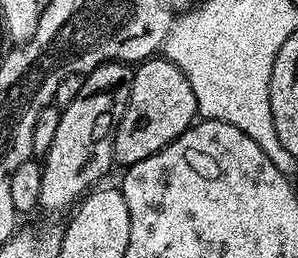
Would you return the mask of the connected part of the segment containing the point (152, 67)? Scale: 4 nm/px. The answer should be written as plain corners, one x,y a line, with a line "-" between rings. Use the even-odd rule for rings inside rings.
163,57
145,59
132,71
132,86
128,88
128,103
124,107
119,125
116,126
116,136
112,142
113,160
117,164
131,165
158,153
167,143
173,143
183,131
192,126
197,115
194,89
190,89
190,81
186,81
184,74

